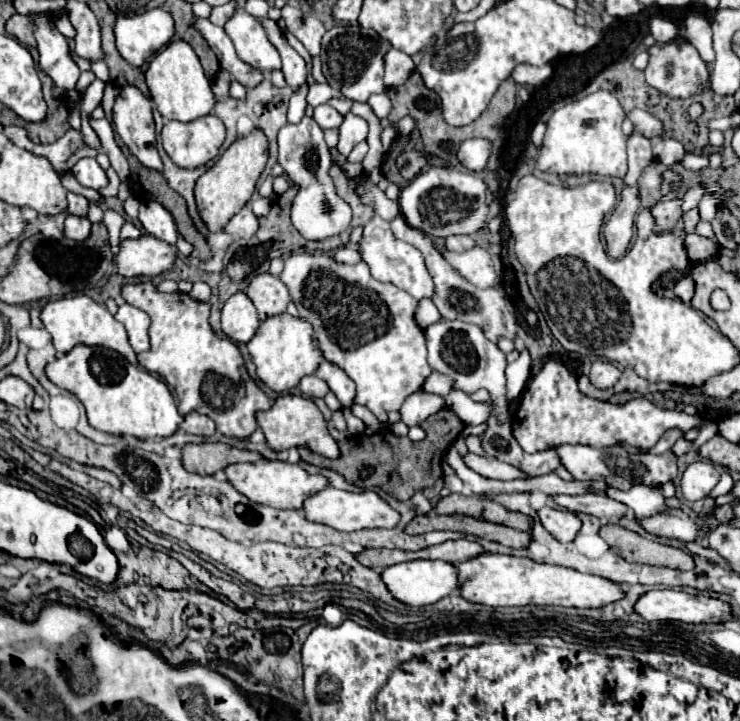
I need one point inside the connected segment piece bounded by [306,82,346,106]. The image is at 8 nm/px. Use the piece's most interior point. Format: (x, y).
(319, 93)

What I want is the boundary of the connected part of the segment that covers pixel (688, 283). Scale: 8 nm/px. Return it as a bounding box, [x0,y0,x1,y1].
[674,276,694,304]

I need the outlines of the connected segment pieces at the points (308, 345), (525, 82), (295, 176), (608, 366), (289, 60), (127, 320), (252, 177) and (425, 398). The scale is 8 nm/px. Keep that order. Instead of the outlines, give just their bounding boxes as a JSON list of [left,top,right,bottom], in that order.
[[246,314,322,392],[512,64,552,86],[278,116,350,240],[588,360,622,390],[262,18,306,92],[116,304,150,352],[194,130,266,232],[400,390,444,426]]

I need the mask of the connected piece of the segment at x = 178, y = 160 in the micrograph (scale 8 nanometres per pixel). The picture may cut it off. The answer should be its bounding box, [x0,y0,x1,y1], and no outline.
[162,114,224,168]

